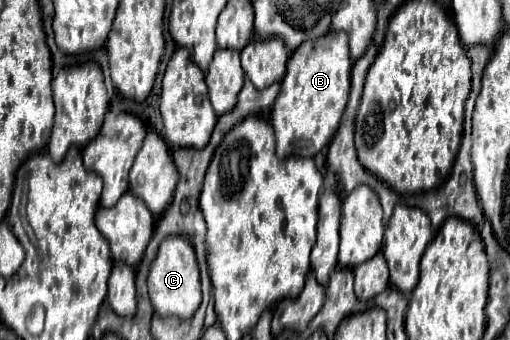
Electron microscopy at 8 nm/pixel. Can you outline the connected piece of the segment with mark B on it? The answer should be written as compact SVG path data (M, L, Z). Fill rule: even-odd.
M343 31L305 41L289 57L281 91L271 109L271 125L275 129L279 157L315 157L333 139L349 99L351 65L347 33Z

